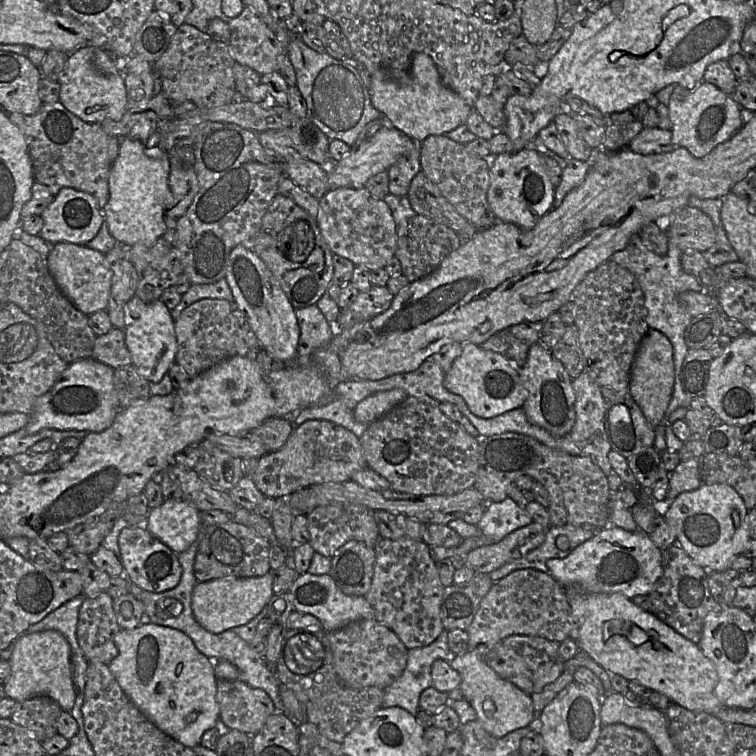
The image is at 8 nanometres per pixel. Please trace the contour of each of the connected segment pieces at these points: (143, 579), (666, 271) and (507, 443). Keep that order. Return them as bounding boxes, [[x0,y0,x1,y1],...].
[[118,526,182,593],[609,234,703,453],[474,432,611,529]]

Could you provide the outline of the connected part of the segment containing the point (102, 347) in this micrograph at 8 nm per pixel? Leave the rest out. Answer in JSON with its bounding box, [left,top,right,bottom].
[92,327,132,369]

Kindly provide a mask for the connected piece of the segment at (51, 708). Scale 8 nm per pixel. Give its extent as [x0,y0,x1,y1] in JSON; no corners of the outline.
[10,696,63,742]

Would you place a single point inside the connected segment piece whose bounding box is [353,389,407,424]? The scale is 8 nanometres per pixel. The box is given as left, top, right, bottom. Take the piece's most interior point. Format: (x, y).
(371, 408)

